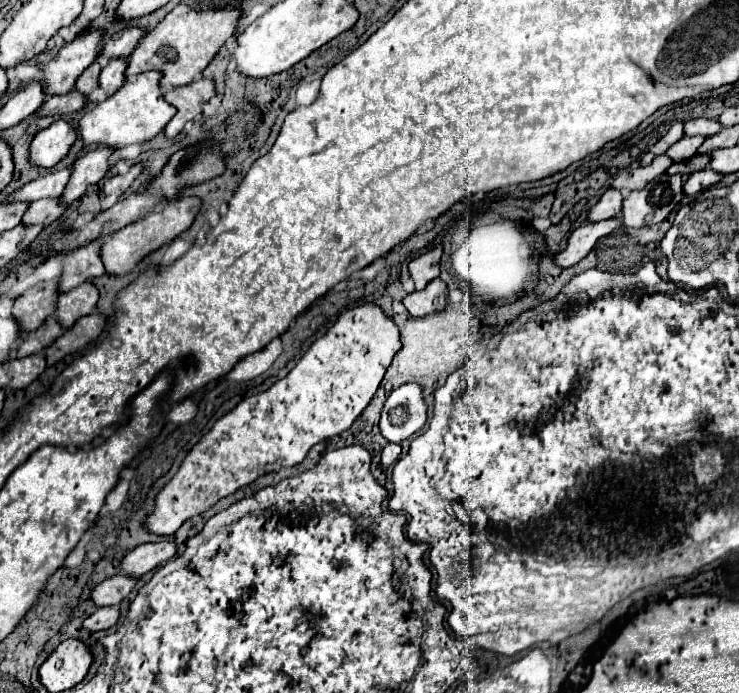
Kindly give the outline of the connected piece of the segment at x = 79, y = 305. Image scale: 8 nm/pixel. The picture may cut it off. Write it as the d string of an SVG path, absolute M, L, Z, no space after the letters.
M86 282L82 286L58 296L54 318L58 320L58 324L62 328L68 330L76 324L78 318L88 316L96 308L96 302L98 302L98 290L90 282Z

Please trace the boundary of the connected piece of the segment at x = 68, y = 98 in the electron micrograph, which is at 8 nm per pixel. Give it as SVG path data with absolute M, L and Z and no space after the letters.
M70 90L68 94L50 96L50 100L46 100L42 108L38 108L36 114L38 116L62 116L62 114L78 112L84 106L86 106L86 96L82 96L78 90Z

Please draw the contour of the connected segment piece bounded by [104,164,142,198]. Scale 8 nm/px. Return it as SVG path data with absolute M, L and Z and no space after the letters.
M136 164L136 166L132 166L130 170L128 170L128 174L118 174L118 176L114 176L114 178L108 178L106 182L104 182L104 192L106 192L106 196L122 196L122 194L126 194L128 192L128 188L132 186L132 182L140 176L140 172L142 172L142 166L140 164Z

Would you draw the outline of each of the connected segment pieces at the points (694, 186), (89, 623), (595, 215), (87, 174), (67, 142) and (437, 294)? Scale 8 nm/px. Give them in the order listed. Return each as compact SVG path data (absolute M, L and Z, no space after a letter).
M706 168L706 170L702 170L702 172L690 174L690 176L686 178L686 182L684 182L682 190L684 190L684 194L692 196L692 194L698 194L700 190L704 190L704 188L714 186L716 182L720 182L720 178L722 178L722 176L720 176L718 172L714 172L714 170L710 170L710 168Z
M108 606L108 608L98 608L94 614L90 614L84 622L82 628L88 632L96 632L96 630L106 630L110 626L114 626L118 622L118 608L116 606Z
M606 190L602 194L602 198L588 210L586 222L602 222L602 220L610 220L620 216L622 210L622 200L624 200L624 192L622 190Z
M106 146L96 148L96 150L86 152L74 162L74 172L70 176L66 192L62 194L62 200L66 204L72 204L74 200L78 200L84 194L88 184L96 184L106 176L106 172L112 168L110 164L112 152L114 148L106 148Z
M56 120L34 136L30 144L30 162L52 168L70 152L74 140L76 130L66 120Z
M436 278L424 290L410 292L408 296L404 296L402 304L412 316L426 316L446 306L444 292L446 292L446 284L440 278Z

